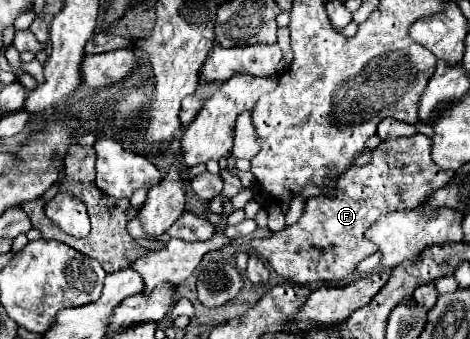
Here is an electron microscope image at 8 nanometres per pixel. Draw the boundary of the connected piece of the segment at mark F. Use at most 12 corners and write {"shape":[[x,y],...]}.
{"shape":[[385,140],[335,198],[251,240],[281,278],[343,282],[378,250],[381,214],[417,208],[453,170],[431,140]]}

